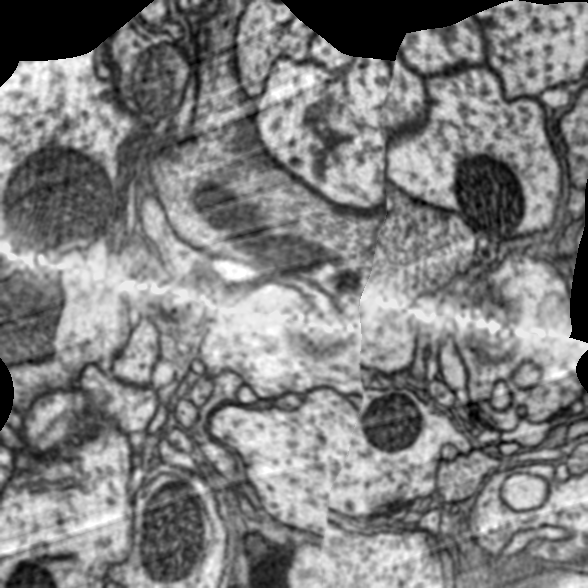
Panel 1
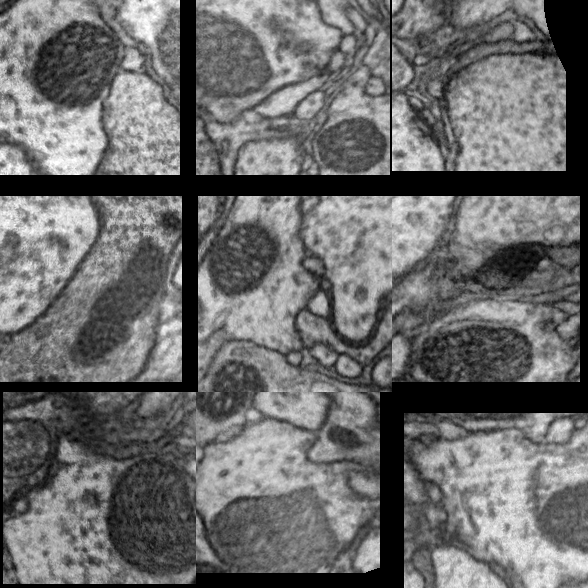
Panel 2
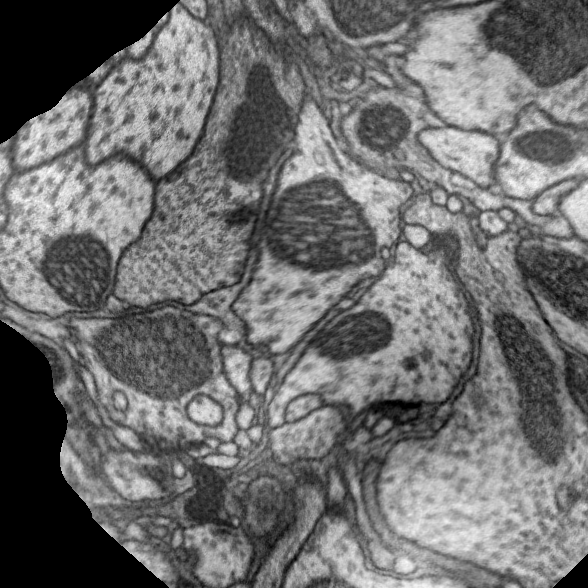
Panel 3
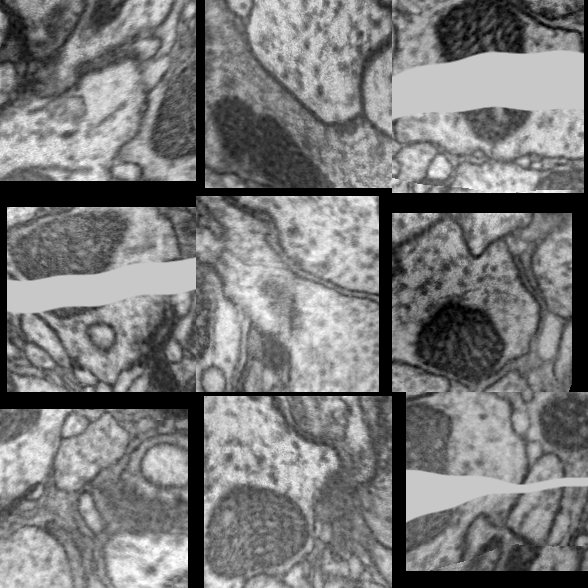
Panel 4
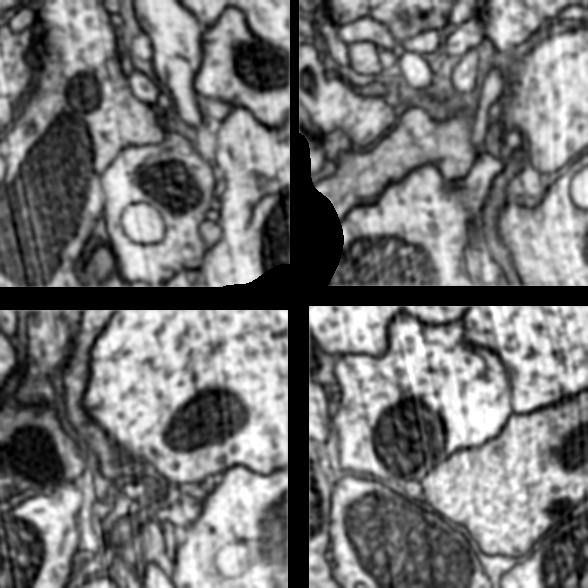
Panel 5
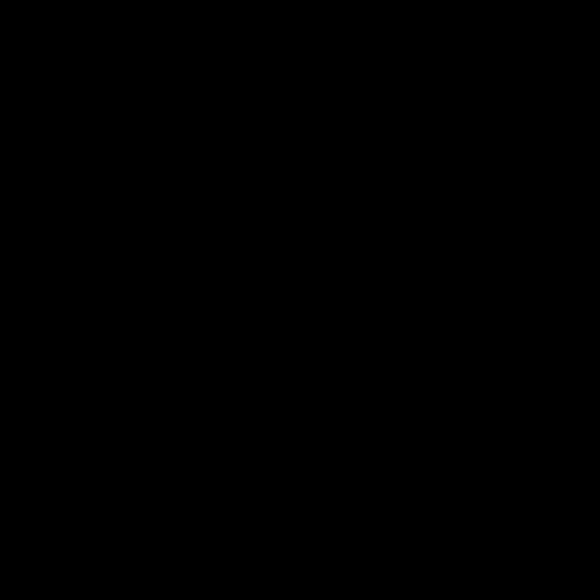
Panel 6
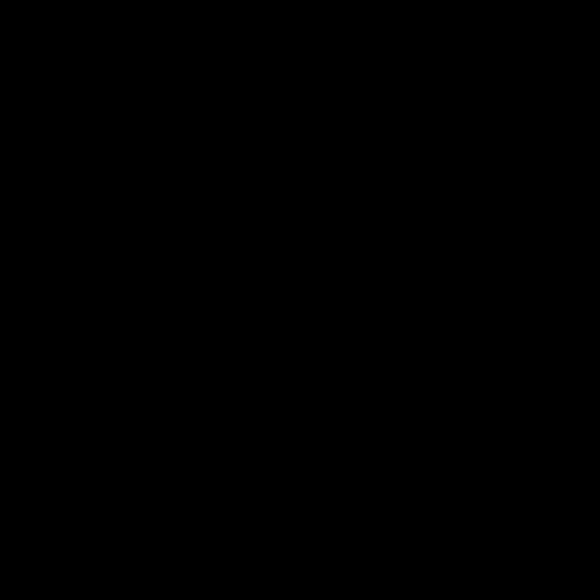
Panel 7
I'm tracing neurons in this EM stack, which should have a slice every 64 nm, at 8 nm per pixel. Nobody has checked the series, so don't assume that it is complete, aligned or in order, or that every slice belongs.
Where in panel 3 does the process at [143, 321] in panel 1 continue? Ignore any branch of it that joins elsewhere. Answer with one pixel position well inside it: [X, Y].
[474, 155]

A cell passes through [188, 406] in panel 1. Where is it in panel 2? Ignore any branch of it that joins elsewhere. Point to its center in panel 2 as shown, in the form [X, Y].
[347, 367]

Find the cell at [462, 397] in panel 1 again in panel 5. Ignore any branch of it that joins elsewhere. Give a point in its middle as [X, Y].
[465, 7]

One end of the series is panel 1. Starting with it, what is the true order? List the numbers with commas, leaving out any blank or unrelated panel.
1, 2, 4, 3, 5

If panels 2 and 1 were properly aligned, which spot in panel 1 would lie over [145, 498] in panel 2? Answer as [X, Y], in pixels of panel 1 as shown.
[83, 197]

